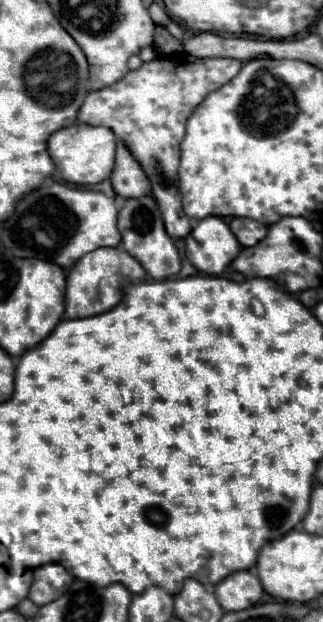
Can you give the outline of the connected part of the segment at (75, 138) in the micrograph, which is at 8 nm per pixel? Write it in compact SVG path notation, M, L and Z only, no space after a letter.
M75 123L71 127L63 127L49 137L49 155L57 165L61 177L73 185L95 185L109 179L115 163L115 147L117 137L109 127L93 127L85 123Z

